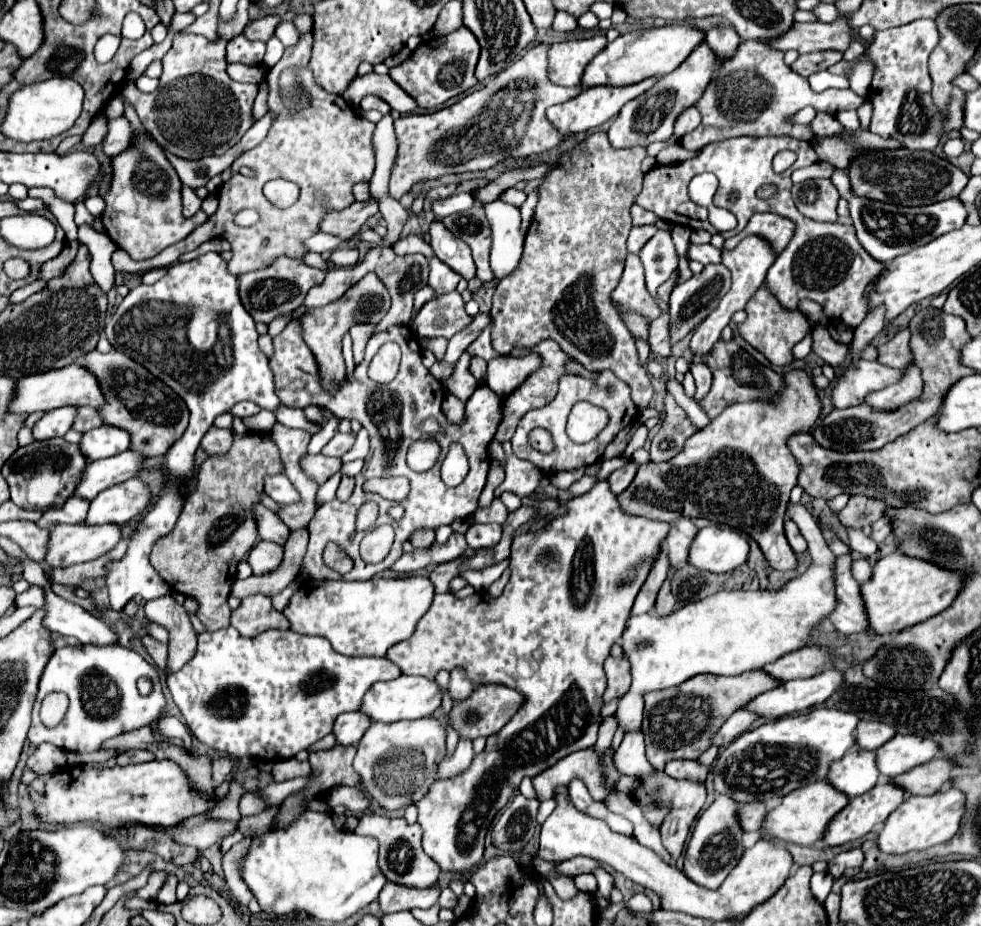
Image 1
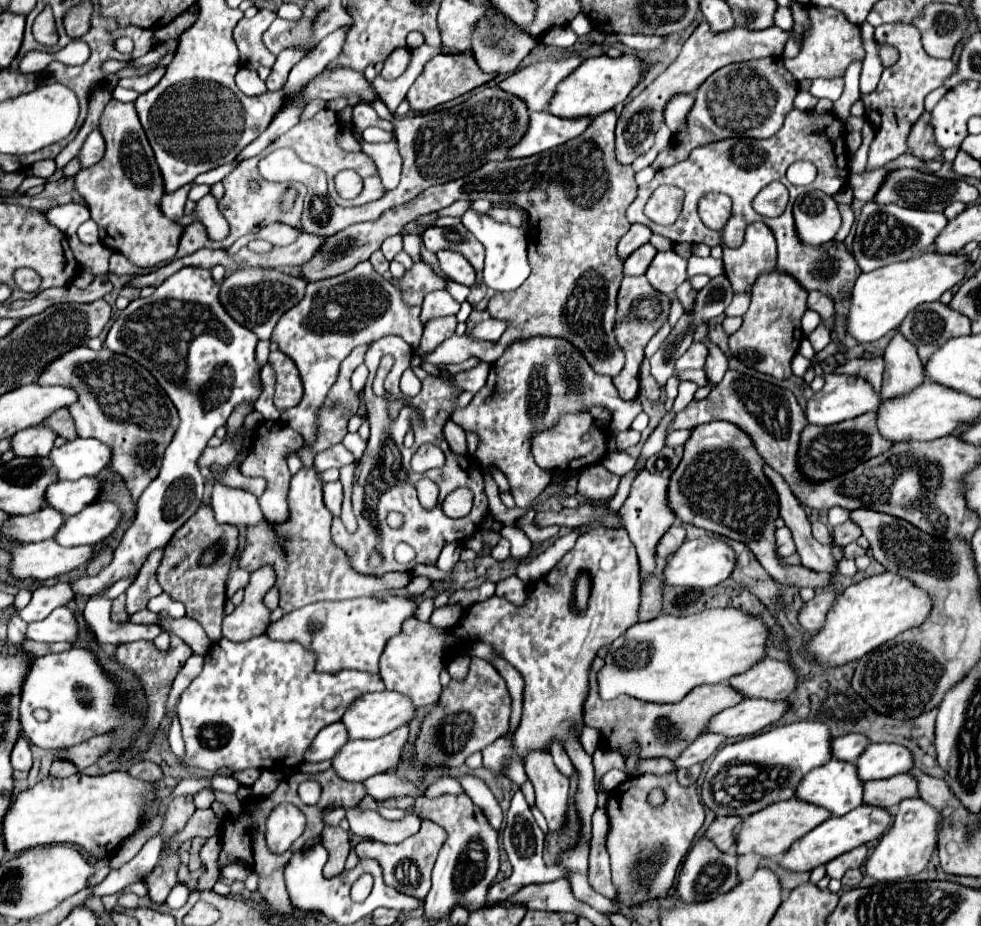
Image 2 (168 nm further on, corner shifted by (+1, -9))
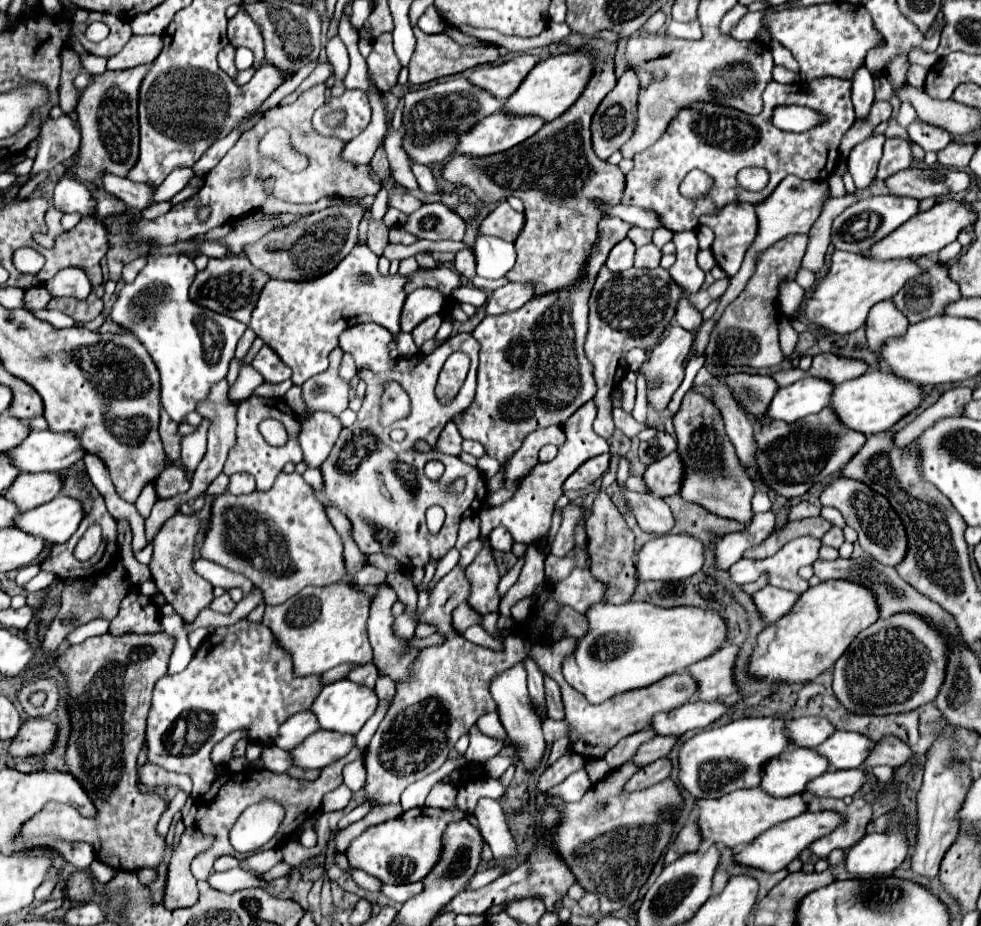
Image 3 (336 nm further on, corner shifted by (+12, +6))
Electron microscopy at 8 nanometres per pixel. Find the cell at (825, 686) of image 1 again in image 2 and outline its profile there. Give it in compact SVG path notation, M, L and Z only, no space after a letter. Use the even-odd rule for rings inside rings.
M743 699L739 705L729 707L715 715L703 733L719 733L723 737L747 737L759 733L763 727L779 721L787 711L787 701L767 701L767 699Z

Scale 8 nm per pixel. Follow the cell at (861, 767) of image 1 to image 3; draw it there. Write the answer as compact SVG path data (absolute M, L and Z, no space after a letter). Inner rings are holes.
M790 748L786 756L778 756L778 760L766 764L760 786L774 796L806 794L806 786L828 770L830 762L826 756L810 748Z

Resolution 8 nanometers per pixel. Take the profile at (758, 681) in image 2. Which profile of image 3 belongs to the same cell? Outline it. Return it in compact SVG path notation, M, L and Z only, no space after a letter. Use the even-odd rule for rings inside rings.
M726 644L714 656L692 664L688 672L698 680L698 694L694 700L718 700L724 704L736 704L742 700L740 688L734 678L738 646Z

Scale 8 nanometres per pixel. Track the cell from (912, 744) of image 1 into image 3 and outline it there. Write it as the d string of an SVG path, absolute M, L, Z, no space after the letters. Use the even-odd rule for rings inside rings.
M834 732L830 740L820 744L816 750L830 760L832 770L850 770L860 768L870 752L874 750L874 740L858 732Z

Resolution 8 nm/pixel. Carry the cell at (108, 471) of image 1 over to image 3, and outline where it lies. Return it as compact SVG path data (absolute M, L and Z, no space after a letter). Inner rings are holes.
M52 472L20 474L10 486L10 492L6 492L6 498L16 502L16 506L26 512L46 504L48 500L54 500L60 494L62 486L62 478Z

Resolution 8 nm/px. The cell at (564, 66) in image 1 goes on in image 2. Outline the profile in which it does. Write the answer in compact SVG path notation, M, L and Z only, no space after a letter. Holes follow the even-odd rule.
M579 57L559 61L537 61L519 69L517 73L503 77L497 87L509 91L509 95L517 95L517 99L527 103L529 111L543 111L549 99L553 97L555 87L565 79L565 75L573 73L579 65Z

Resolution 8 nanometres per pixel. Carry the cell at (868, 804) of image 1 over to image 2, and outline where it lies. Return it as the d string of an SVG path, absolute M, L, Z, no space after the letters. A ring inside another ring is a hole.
M861 805L853 811L849 811L843 817L831 817L827 821L823 821L819 827L815 827L813 831L809 831L805 837L801 837L799 841L795 841L781 857L779 865L787 871L813 871L819 865L829 863L831 859L859 847L865 845L877 837L883 835L883 831L889 825L889 813L881 807L871 807L871 805Z

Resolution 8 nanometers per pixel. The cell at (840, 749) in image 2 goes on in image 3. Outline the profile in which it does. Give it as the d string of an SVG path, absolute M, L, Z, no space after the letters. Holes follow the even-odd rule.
M798 718L790 720L788 726L790 736L794 736L796 746L806 746L806 748L818 748L828 736L834 734L834 724L830 724L826 718Z

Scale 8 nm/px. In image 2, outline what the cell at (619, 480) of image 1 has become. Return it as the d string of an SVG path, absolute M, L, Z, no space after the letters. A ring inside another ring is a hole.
M601 463L589 465L577 483L577 495L587 501L609 501L617 493L619 475L607 471Z

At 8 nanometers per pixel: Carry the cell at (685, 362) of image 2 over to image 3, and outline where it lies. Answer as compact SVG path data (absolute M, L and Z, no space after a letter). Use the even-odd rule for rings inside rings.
M672 326L666 334L666 338L660 342L660 346L652 352L650 360L640 366L640 370L646 374L648 380L660 378L662 386L654 392L648 392L648 402L656 410L664 410L680 386L684 378L682 362L692 346L692 334L688 334L684 328Z

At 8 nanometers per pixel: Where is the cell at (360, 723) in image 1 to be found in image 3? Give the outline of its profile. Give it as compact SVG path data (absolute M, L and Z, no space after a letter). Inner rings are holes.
M298 712L298 716L292 716L290 720L286 720L286 724L282 724L282 732L278 732L278 740L274 744L290 752L316 730L320 730L320 724L314 712Z

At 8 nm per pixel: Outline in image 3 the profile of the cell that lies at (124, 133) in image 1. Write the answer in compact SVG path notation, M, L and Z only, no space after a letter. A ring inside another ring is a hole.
M60 116L58 120L48 118L40 128L40 148L30 176L42 170L52 170L68 160L78 150L80 140L82 134L76 120L68 120L68 116Z

